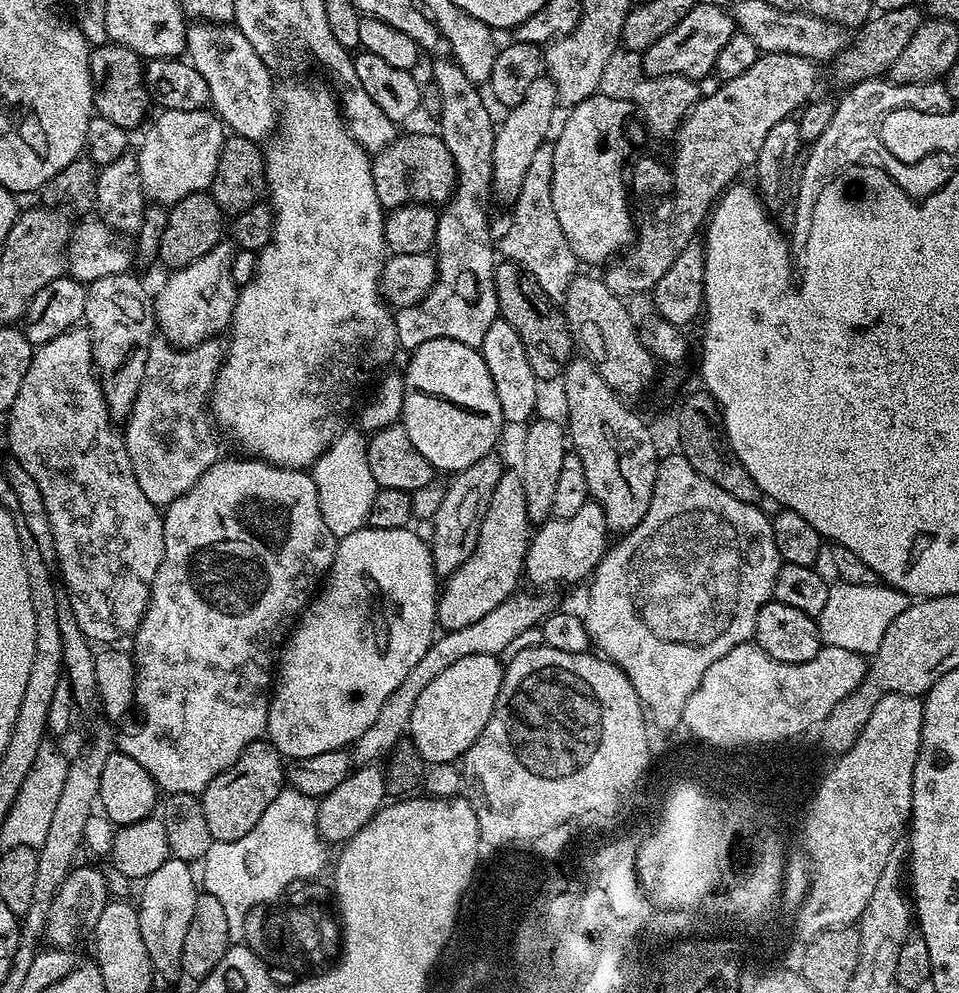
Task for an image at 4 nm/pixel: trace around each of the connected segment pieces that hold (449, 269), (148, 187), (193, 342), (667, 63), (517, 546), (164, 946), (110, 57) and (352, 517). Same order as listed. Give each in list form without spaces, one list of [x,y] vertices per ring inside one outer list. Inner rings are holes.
[[[436,58],[431,63],[430,80],[437,84],[442,94],[438,135],[454,158],[456,187],[436,217],[436,281],[432,283],[426,298],[395,313],[396,343],[401,349],[411,350],[434,338],[450,338],[479,349],[482,338],[486,338],[486,330],[490,330],[500,315],[494,290],[494,274],[498,263],[494,255],[494,236],[492,240],[492,232],[488,229],[488,212],[480,201],[490,195],[492,188],[498,124],[496,120],[492,121],[485,93],[474,82],[470,82],[466,74],[462,74],[462,66],[458,66],[451,58]]]
[[[203,108],[164,110],[159,115],[152,125],[149,123],[143,129],[144,141],[135,157],[140,179],[144,182],[145,197],[171,206],[190,194],[211,189],[214,170],[218,170],[218,154],[226,139],[226,128],[219,116]]]
[[[221,240],[209,254],[202,255],[189,266],[173,269],[168,274],[169,277],[153,299],[157,329],[167,343],[178,348],[193,348],[203,341],[217,337],[220,334],[218,332],[223,333],[231,325],[234,306],[239,296],[239,287],[232,274],[235,253],[236,248],[231,241]]]
[[[697,2],[694,10],[678,22],[672,30],[667,31],[658,42],[642,53],[644,76],[685,76],[697,82],[703,81],[703,76],[712,76],[718,54],[722,46],[730,42],[737,31],[736,22],[731,11],[719,8],[716,4]]]
[[[506,470],[490,497],[490,506],[482,518],[478,546],[474,554],[443,581],[436,601],[436,622],[445,632],[462,630],[478,618],[486,618],[494,606],[506,602],[517,591],[516,583],[525,575],[524,559],[528,553],[530,521],[527,516],[525,487],[519,471]],[[529,528],[529,532],[528,532]]]
[[[169,858],[148,877],[142,880],[144,889],[140,892],[138,909],[141,920],[143,945],[150,956],[157,977],[180,976],[182,969],[182,942],[186,942],[188,916],[172,916],[172,908],[191,910],[198,895],[198,880],[192,877],[189,861]]]
[[[109,42],[89,51],[88,65],[92,75],[92,107],[95,115],[114,122],[114,126],[139,129],[145,123],[144,115],[150,109],[148,91],[144,85],[145,61],[134,50]]]
[[[345,427],[332,439],[332,444],[316,460],[310,469],[310,475],[314,478],[314,486],[318,490],[318,510],[322,510],[322,518],[326,521],[326,527],[330,534],[337,538],[346,534],[354,534],[354,530],[365,527],[370,518],[370,505],[374,503],[376,483],[374,474],[370,474],[370,462],[368,461],[368,441],[365,433],[359,427]]]

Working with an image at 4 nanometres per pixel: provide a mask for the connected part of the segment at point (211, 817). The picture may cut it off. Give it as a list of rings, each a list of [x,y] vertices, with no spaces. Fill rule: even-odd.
[[[261,738],[250,742],[246,750],[222,774],[210,782],[202,793],[206,826],[210,826],[213,841],[234,842],[244,835],[250,834],[254,826],[258,826],[258,818],[266,814],[266,806],[278,798],[280,789],[286,784],[286,760],[280,755],[278,749],[272,745],[271,740]]]

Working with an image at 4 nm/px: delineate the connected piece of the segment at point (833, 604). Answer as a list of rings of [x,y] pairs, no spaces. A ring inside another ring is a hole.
[[[880,582],[872,585],[833,583],[828,589],[826,606],[822,606],[818,617],[821,641],[830,646],[842,646],[842,650],[854,650],[865,658],[871,657],[878,646],[882,646],[890,622],[894,622],[909,603],[910,597],[904,592],[897,592]]]

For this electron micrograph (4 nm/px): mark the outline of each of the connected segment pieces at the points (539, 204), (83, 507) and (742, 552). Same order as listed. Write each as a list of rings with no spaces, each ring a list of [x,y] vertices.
[[[545,142],[535,151],[534,158],[523,175],[522,188],[510,208],[512,221],[509,222],[504,237],[501,240],[499,237],[498,252],[505,261],[526,269],[553,302],[560,302],[568,293],[570,282],[578,274],[578,261],[574,250],[570,250],[570,242],[566,242],[566,234],[558,222],[558,213],[554,211],[553,182],[554,150],[551,143]]]
[[[87,327],[68,328],[58,334],[58,338],[50,338],[50,342],[33,351],[30,370],[26,370],[26,378],[22,378],[18,398],[14,398],[6,419],[11,459],[17,460],[22,470],[34,478],[42,493],[42,503],[46,505],[54,534],[60,580],[69,594],[79,629],[88,641],[100,646],[112,646],[123,636],[131,637],[148,608],[154,574],[158,574],[158,566],[162,566],[164,518],[161,509],[142,494],[127,443],[108,412],[92,362]]]
[[[682,454],[668,456],[656,465],[656,481],[654,482],[654,494],[650,498],[650,510],[646,510],[646,518],[638,522],[629,532],[623,533],[620,540],[611,545],[604,557],[600,559],[600,565],[590,577],[588,588],[588,609],[582,612],[585,628],[593,645],[613,664],[619,666],[630,678],[634,690],[638,694],[641,704],[644,705],[651,723],[660,728],[680,728],[686,710],[686,701],[694,690],[698,690],[698,682],[702,682],[702,674],[722,658],[722,654],[730,654],[734,646],[749,643],[756,634],[756,619],[758,610],[773,599],[772,591],[776,575],[782,563],[778,554],[778,546],[774,542],[774,530],[769,513],[763,512],[763,507],[746,502],[738,502],[734,494],[726,494],[726,490],[719,488],[714,482],[710,482]]]

